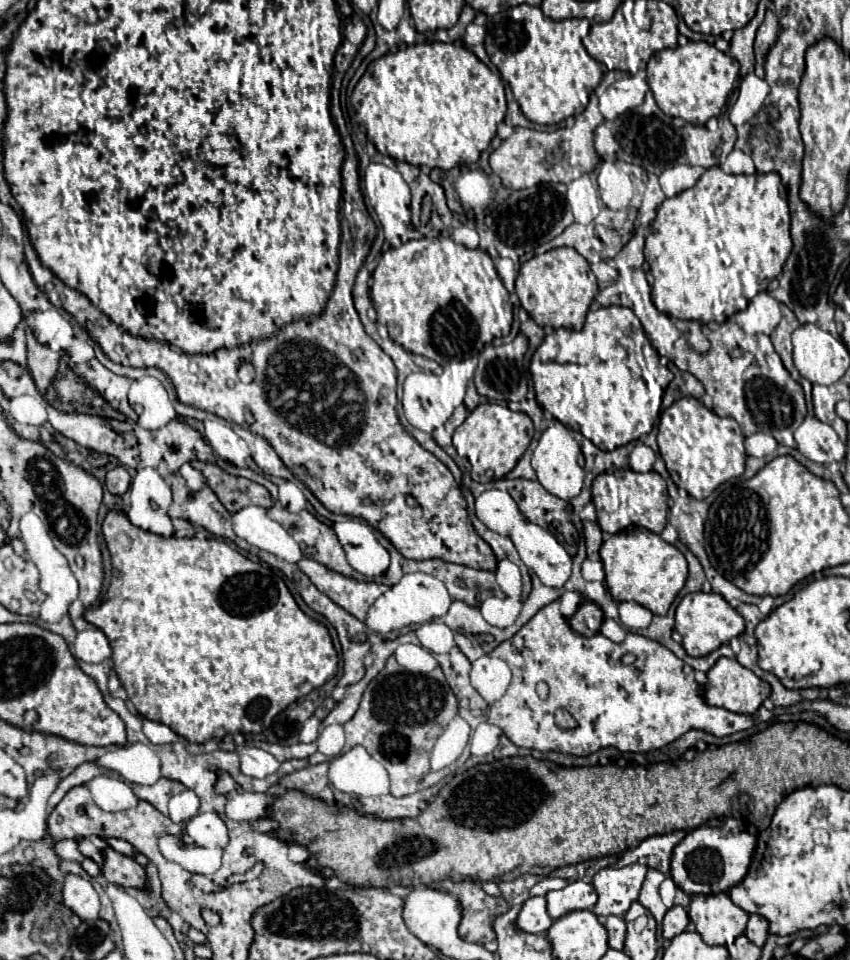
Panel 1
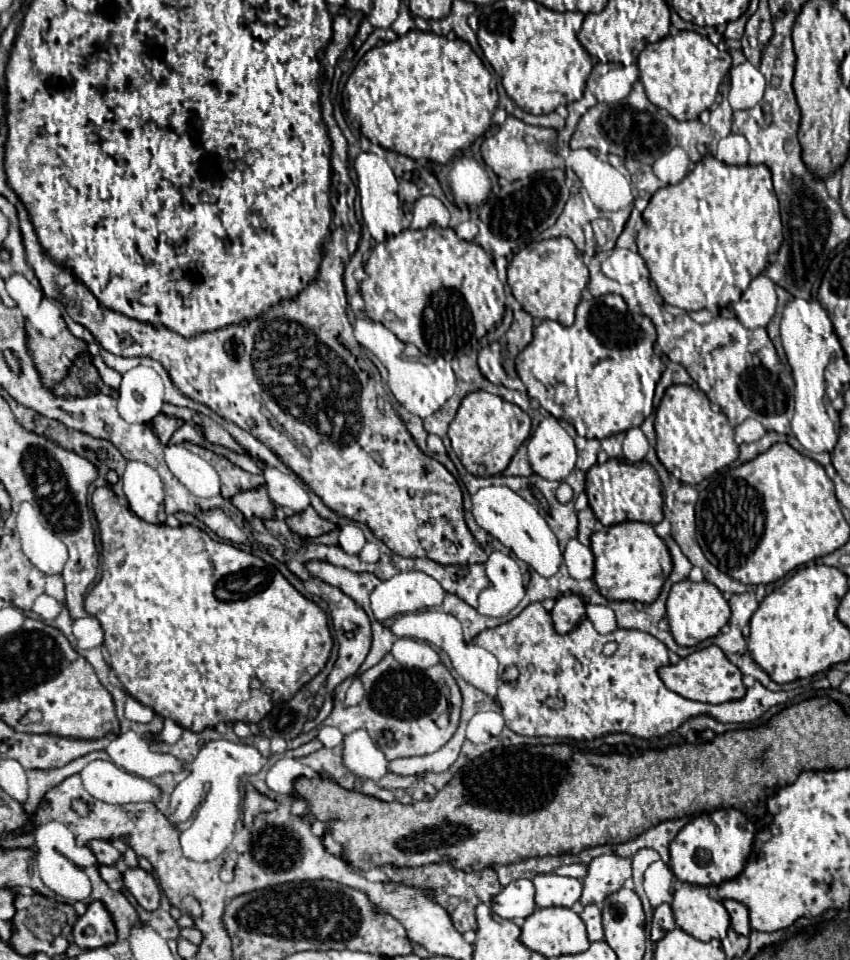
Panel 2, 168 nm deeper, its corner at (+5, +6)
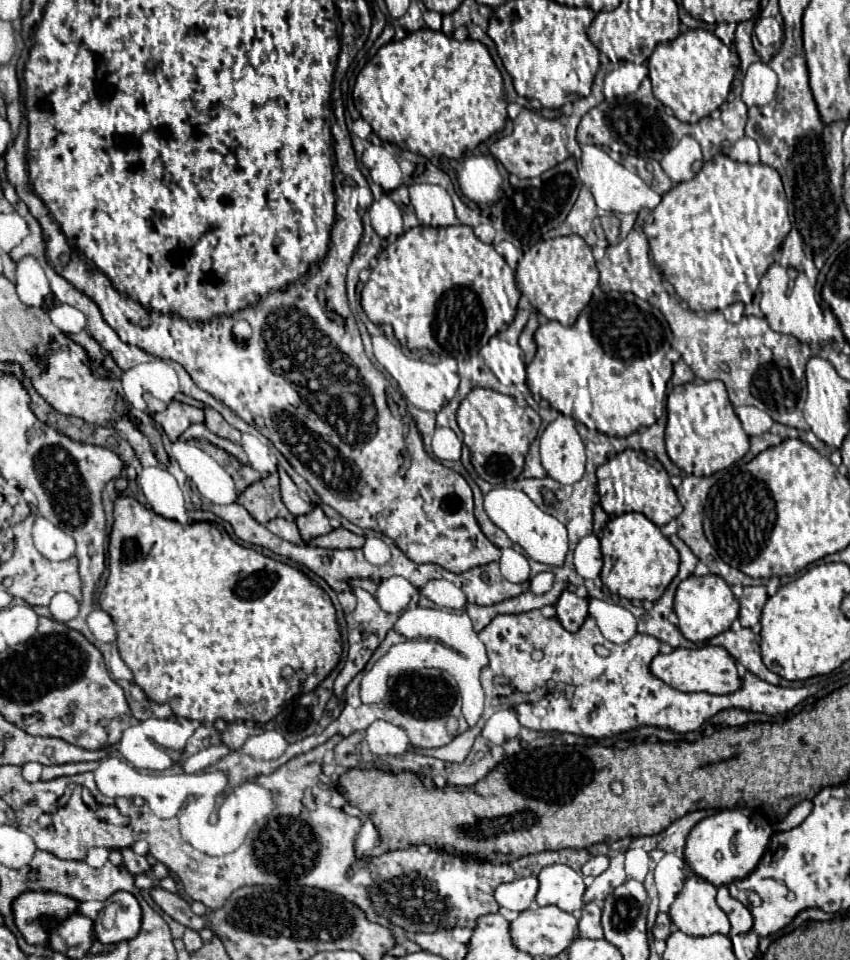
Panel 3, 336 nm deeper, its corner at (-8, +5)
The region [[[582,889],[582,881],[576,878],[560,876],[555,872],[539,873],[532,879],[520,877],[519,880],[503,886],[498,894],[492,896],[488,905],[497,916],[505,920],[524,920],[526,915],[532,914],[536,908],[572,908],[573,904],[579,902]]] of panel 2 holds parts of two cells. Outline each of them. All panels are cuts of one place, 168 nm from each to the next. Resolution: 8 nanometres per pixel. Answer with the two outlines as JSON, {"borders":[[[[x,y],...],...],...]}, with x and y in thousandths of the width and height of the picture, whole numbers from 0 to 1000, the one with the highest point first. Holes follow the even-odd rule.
{"borders":[[[[653,908],[631,910],[625,919],[628,920],[628,941],[632,946],[673,946],[674,942],[681,940],[686,926],[684,917]]],[[[612,914],[592,923],[586,931],[579,933],[574,943],[585,954],[594,958],[616,958],[619,953],[626,952],[632,946],[628,932],[629,925],[625,916]]]]}

